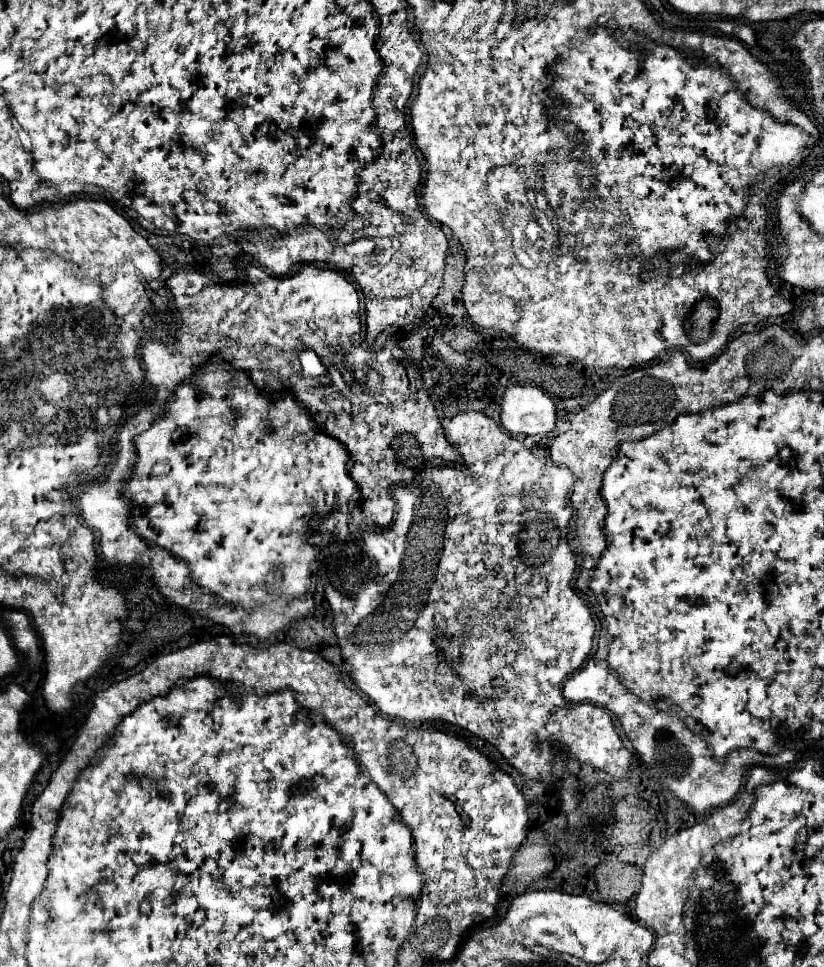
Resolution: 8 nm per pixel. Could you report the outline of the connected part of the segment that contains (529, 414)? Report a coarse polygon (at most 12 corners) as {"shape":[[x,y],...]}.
{"shape":[[535,386],[503,392],[509,434],[547,434],[555,404]]}

